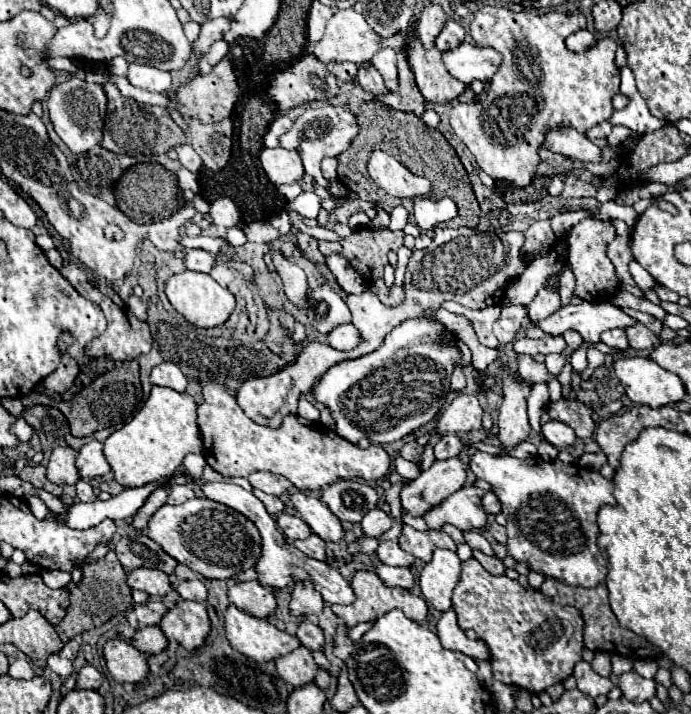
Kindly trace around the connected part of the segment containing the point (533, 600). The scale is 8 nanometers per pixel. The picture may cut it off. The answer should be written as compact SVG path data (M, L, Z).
M470 558L468 562L462 562L462 578L458 586L454 588L452 604L458 618L458 626L462 630L472 628L478 634L478 638L488 646L492 674L496 680L504 684L514 684L532 694L538 694L550 688L552 684L564 682L572 674L576 662L582 660L584 624L576 608L560 606L544 598L540 590L534 590L534 588L524 590L516 580L510 580L508 576L492 576L474 558Z

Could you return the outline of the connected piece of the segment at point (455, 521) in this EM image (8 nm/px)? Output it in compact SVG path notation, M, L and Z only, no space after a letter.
M464 486L448 496L440 506L424 514L428 528L442 530L444 524L452 524L462 532L482 530L486 526L486 512L480 508L480 488Z

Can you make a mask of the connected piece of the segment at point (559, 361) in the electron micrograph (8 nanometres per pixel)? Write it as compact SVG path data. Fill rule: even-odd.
M548 354L544 364L546 364L546 368L548 368L552 374L556 374L556 376L558 376L558 374L560 374L560 370L564 368L564 364L566 364L566 358L564 358L564 356L554 356L554 354Z

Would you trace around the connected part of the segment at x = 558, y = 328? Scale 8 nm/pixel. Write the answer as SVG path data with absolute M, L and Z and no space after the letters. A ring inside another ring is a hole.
M582 302L578 306L564 306L552 316L538 322L538 326L554 336L564 334L566 330L576 330L582 334L584 342L594 344L598 342L604 330L612 328L628 328L634 326L636 320L630 318L622 308L610 302Z

